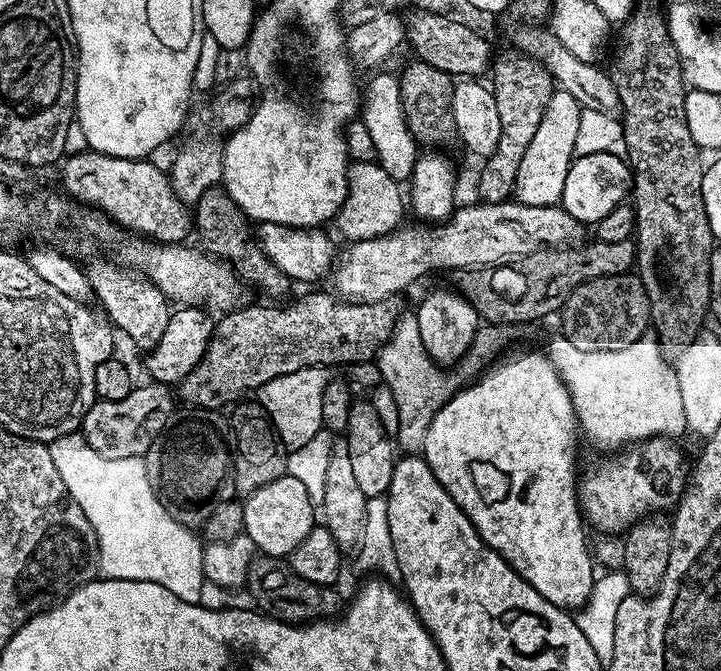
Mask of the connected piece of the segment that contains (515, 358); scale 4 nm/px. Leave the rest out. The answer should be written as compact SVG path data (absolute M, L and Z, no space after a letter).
M543 351L540 352L516 352L513 356L505 355L497 359L480 376L479 379L471 381L470 384L455 392L448 401L434 414L430 422L430 430L426 432L422 455L430 466L434 478L442 482L442 486L458 502L458 506L470 518L470 522L478 530L488 547L494 549L496 553L504 559L546 602L554 602L554 606L565 610L579 610L584 607L584 603L590 598L594 575L592 576L592 566L594 567L593 553L590 551L590 540L584 537L586 521L580 511L580 498L578 495L578 468L576 472L576 434L578 435L578 423L575 414L574 402L571 394L564 385L559 372L554 368L551 358Z

